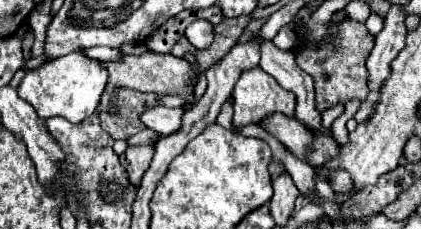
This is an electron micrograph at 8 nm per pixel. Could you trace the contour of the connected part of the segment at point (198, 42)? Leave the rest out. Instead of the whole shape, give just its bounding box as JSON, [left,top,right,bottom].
[186,20,214,50]

